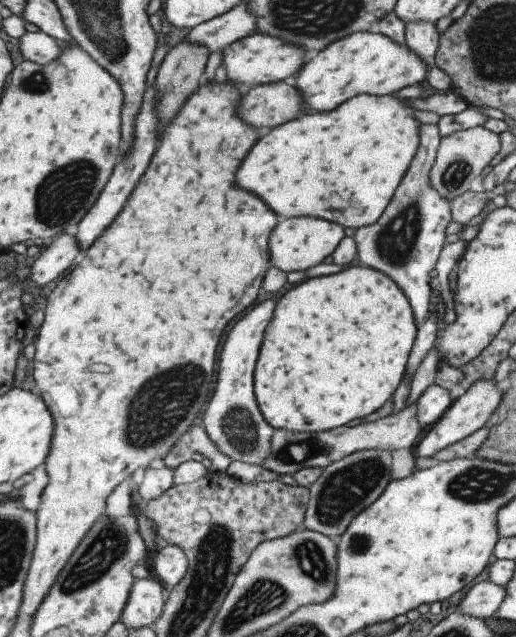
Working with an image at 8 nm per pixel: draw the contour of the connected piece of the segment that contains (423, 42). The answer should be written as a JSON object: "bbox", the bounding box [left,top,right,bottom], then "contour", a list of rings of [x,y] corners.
{"bbox":[404,21,439,63],"contour":[[[413,21],[404,24],[404,44],[425,63],[432,63],[438,38],[439,33],[432,22]]]}

